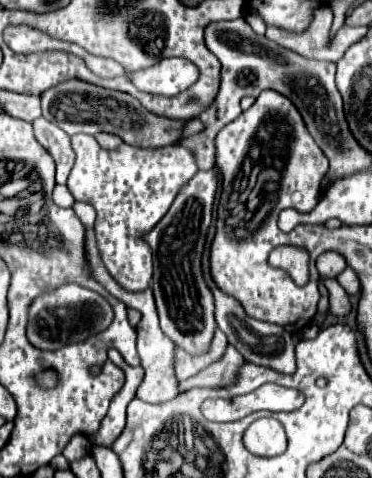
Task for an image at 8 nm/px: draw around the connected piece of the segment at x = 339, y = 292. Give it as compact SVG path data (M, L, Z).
M322 278L322 282L330 292L330 312L336 316L348 316L352 306L350 306L346 290L334 278Z

